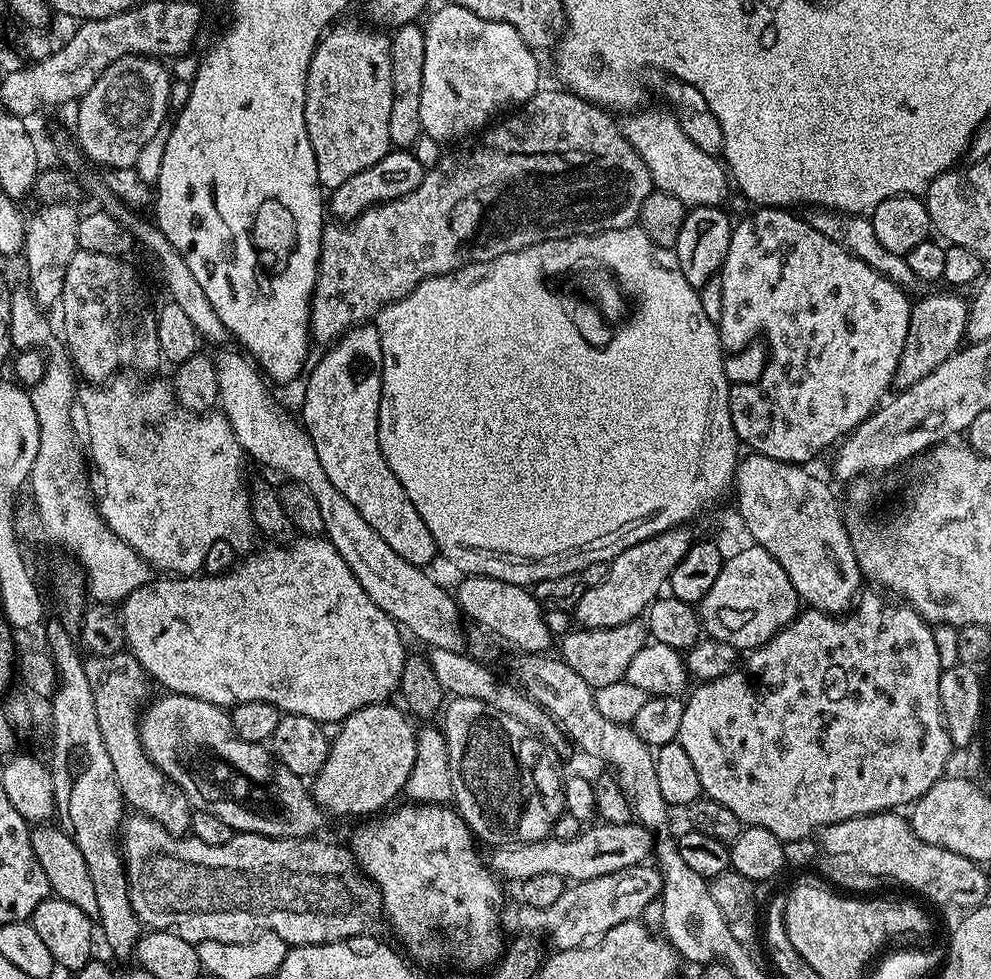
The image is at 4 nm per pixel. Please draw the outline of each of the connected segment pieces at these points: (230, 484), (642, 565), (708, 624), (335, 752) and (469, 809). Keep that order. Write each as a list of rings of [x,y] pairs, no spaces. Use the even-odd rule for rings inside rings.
[[[117,374],[99,386],[84,386],[88,388],[81,387],[78,392],[79,411],[81,408],[88,419],[86,452],[104,487],[104,493],[98,496],[100,517],[153,569],[183,578],[201,571],[196,564],[203,569],[209,545],[216,537],[233,535],[246,542],[254,535],[250,484],[244,481],[246,455],[222,411],[185,412],[176,403],[171,383],[152,380],[144,385],[135,379],[139,380],[132,374]]]
[[[691,527],[667,528],[626,550],[622,550],[607,565],[608,573],[596,585],[585,587],[582,598],[574,610],[581,629],[622,626],[643,617],[652,603],[665,591],[672,579],[674,566],[686,558],[692,549],[694,537]],[[664,588],[664,589],[663,589]]]
[[[756,544],[724,561],[714,586],[710,586],[698,605],[703,631],[718,642],[730,642],[737,650],[755,650],[768,644],[801,611],[802,601],[794,590],[794,582],[790,582],[790,574]]]
[[[385,702],[354,710],[354,714],[342,721],[343,728],[338,736],[330,740],[326,762],[310,784],[316,804],[329,817],[371,817],[387,809],[393,803],[391,800],[407,789],[418,755],[418,728],[397,708],[392,702]]]
[[[475,698],[449,699],[443,716],[442,731],[450,754],[452,800],[477,841],[484,843],[485,840],[488,846],[511,846],[549,839],[556,827],[556,820],[566,812],[564,780],[556,765],[557,753],[517,718],[500,713]]]

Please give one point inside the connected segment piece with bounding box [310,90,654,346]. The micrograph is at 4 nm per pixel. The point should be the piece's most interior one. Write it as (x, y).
(559, 167)

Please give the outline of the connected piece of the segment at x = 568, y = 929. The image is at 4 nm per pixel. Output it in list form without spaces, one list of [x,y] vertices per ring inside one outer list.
[[[645,862],[626,870],[618,870],[614,874],[602,874],[602,878],[569,883],[562,898],[558,898],[550,906],[532,908],[521,903],[520,908],[509,907],[502,920],[507,927],[509,924],[510,927],[517,928],[520,934],[535,934],[549,945],[552,943],[551,947],[557,952],[574,950],[583,948],[602,934],[614,930],[614,926],[622,922],[640,918],[646,906],[657,900],[663,890],[664,879],[660,876],[659,867]]]

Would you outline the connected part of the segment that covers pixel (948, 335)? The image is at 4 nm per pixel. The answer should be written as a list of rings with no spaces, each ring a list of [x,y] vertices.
[[[944,291],[948,292],[936,292],[933,296],[924,296],[920,301],[917,299],[913,303],[910,328],[906,334],[906,346],[902,350],[902,358],[898,362],[894,381],[897,389],[903,390],[914,386],[914,382],[922,382],[926,374],[938,370],[938,366],[942,366],[946,358],[953,356],[965,339],[969,301],[963,300],[955,291]]]

